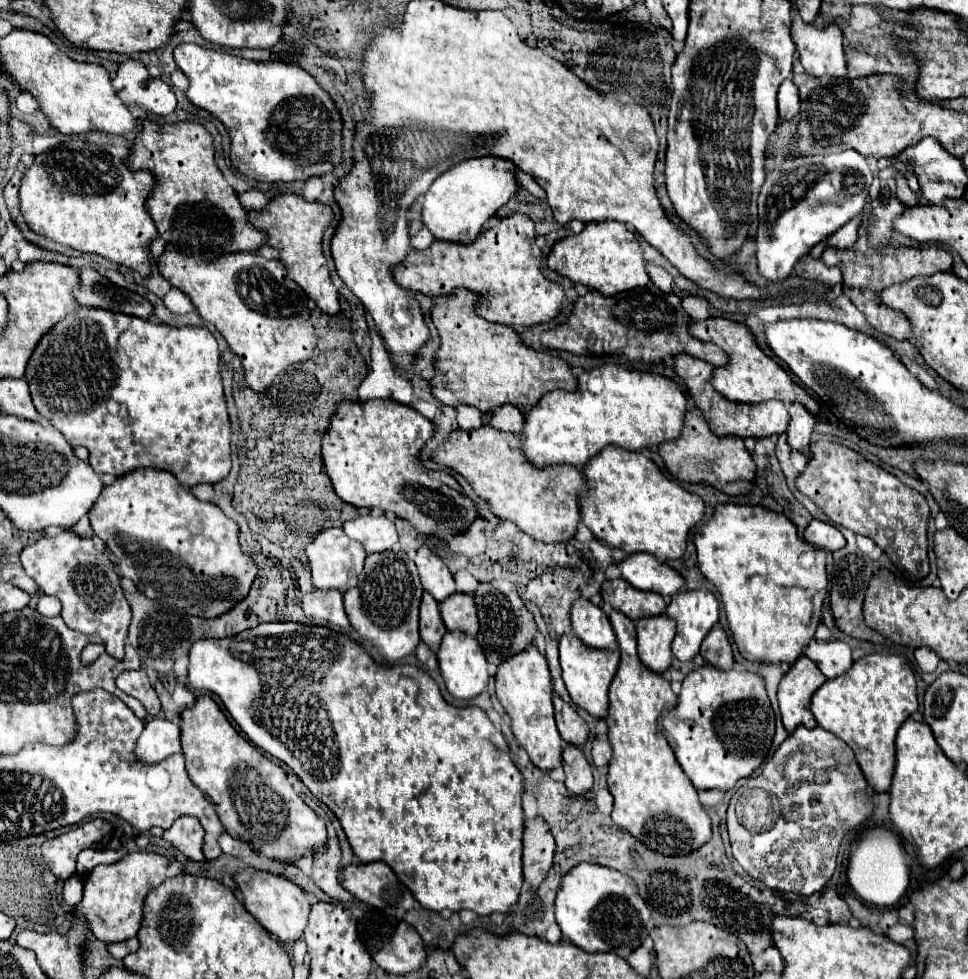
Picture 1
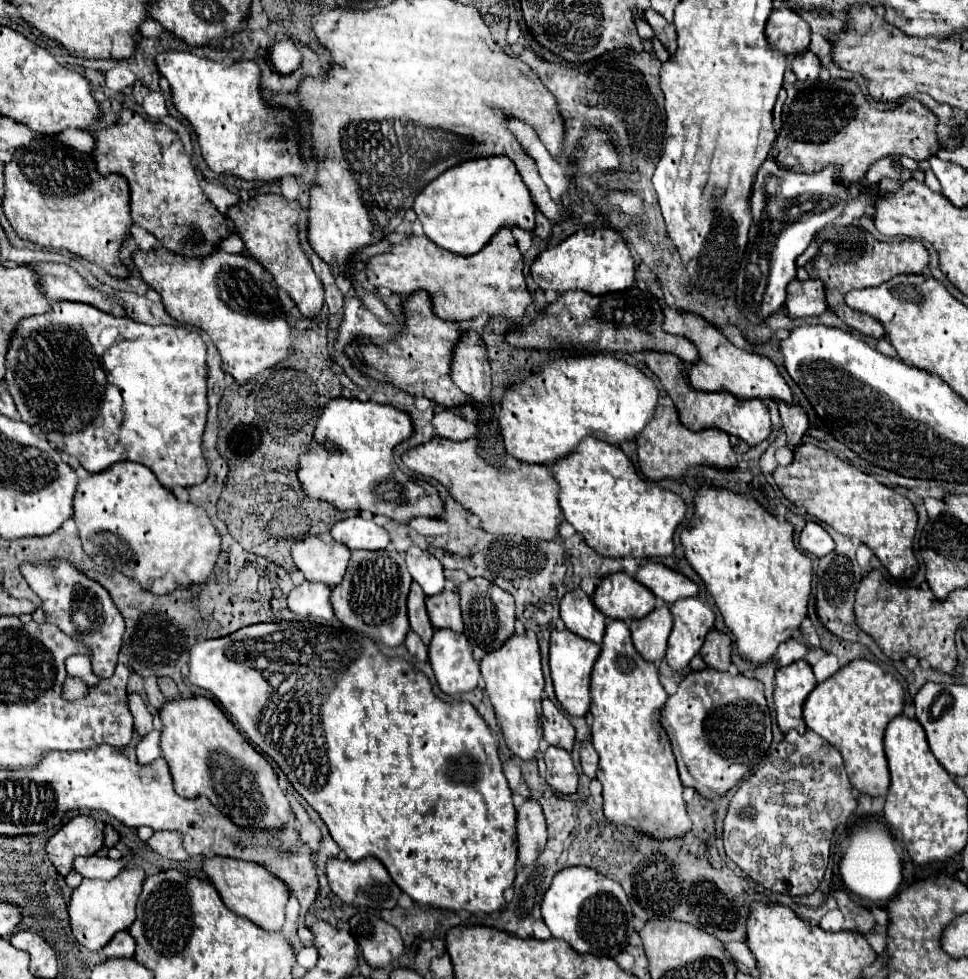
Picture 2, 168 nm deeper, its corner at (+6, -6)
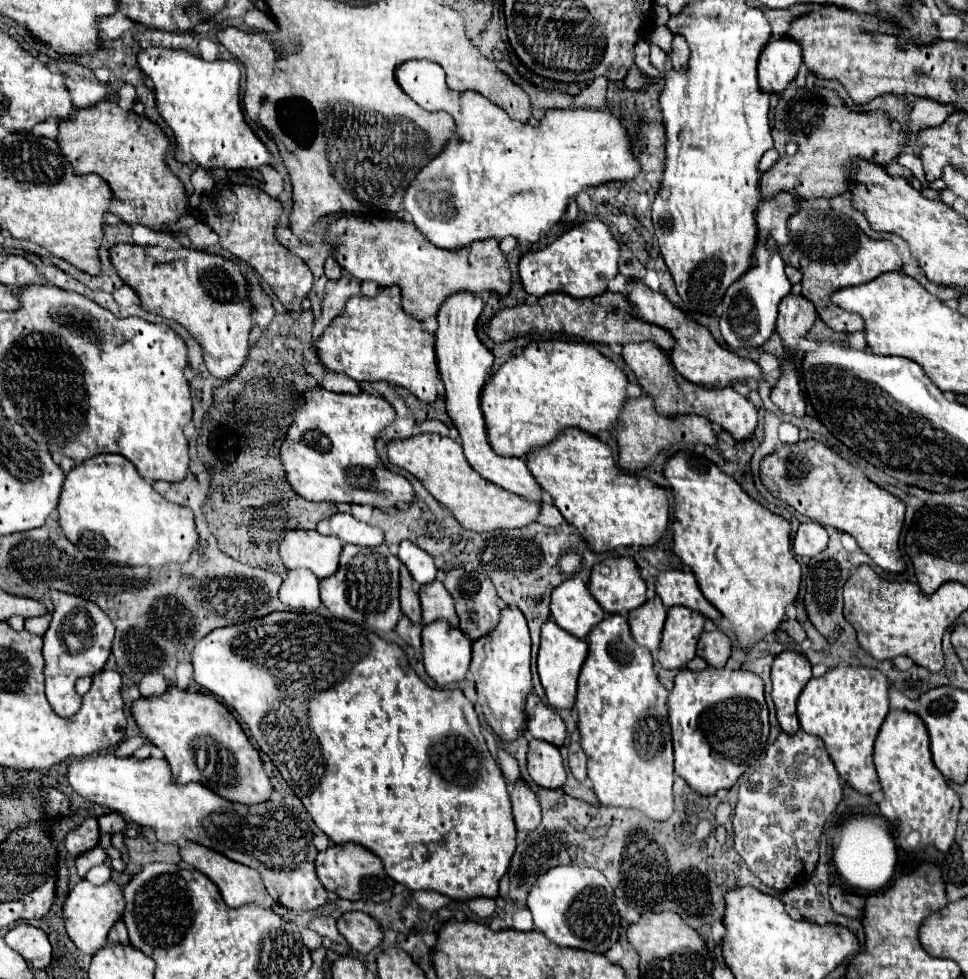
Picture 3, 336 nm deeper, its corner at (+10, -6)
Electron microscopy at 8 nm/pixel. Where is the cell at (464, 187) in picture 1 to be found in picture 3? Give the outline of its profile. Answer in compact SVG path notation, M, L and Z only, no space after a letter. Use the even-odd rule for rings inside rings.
M410 60L410 62L406 62L406 64L402 64L398 68L396 78L398 78L398 84L402 86L402 90L412 100L416 100L422 108L426 108L430 112L434 112L434 110L446 110L456 120L456 136L450 140L450 144L444 148L444 152L434 162L430 162L426 168L422 168L422 172L418 172L418 176L410 182L410 186L408 186L408 190L404 194L404 208L406 208L406 212L412 214L416 228L434 246L438 246L438 248L458 250L458 248L470 246L472 242L478 242L478 240L486 240L486 238L502 240L506 236L514 236L520 242L536 242L540 238L540 234L548 232L556 222L560 222L570 196L576 196L586 186L596 186L596 184L602 184L602 182L610 182L610 180L632 180L640 172L638 162L632 158L630 140L626 136L624 126L620 124L620 120L614 114L610 114L606 110L586 110L586 108L578 108L578 110L572 110L572 108L566 108L566 110L548 110L546 116L538 124L522 124L518 120L512 120L498 104L486 100L478 92L462 92L462 94L458 94L458 92L448 90L448 86L446 86L446 74L444 74L444 70L436 62L430 62L430 60Z

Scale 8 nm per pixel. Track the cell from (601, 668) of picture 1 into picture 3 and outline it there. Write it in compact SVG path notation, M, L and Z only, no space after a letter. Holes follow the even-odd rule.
M550 620L542 626L542 642L540 642L540 652L538 652L538 674L540 674L540 682L546 690L546 698L548 698L550 706L554 706L556 710L574 708L578 676L580 676L580 668L582 668L586 656L588 656L586 640L572 636L570 632L562 630L556 622L550 622Z

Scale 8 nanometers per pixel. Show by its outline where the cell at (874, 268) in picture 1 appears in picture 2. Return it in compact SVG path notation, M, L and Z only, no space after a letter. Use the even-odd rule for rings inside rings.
M846 226L846 228L848 230L842 234L836 234L834 228L824 228L816 234L816 242L820 242L820 252L812 262L806 264L806 270L812 280L824 282L828 308L840 320L844 320L848 328L854 328L864 336L872 336L880 340L880 338L886 338L884 328L880 328L880 324L876 324L876 320L870 318L868 314L862 314L846 306L844 294L850 292L852 288L880 286L882 282L888 282L890 278L898 274L920 274L928 266L928 250L922 246L922 242L916 242L916 240L880 242L870 232L862 230L860 226Z

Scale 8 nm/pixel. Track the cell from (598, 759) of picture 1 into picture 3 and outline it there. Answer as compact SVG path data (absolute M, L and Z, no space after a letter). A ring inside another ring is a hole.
M572 742L570 750L568 750L568 766L576 780L586 780L586 762L588 760L586 760L582 746L578 742Z

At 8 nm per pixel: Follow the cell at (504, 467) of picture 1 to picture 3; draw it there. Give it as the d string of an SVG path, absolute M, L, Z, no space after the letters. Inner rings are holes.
M422 434L412 436L406 440L392 440L388 444L388 460L394 466L400 466L414 474L428 492L444 504L456 520L474 532L492 532L492 530L510 530L510 528L524 528L536 522L542 504L526 500L514 492L508 492L486 478L482 478L466 460L462 446L446 436L440 434Z

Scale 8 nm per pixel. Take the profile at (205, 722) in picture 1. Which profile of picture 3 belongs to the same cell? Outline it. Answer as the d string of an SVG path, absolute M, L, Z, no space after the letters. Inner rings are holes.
M168 688L162 696L136 700L132 704L132 716L136 724L140 726L140 730L144 732L144 736L164 752L172 768L172 780L176 784L198 782L210 788L214 794L222 796L224 800L240 802L240 804L264 804L270 800L270 794L274 788L270 784L270 778L264 772L258 750L250 744L240 724L236 722L236 718L214 696L202 694L202 692L184 692L178 688Z

